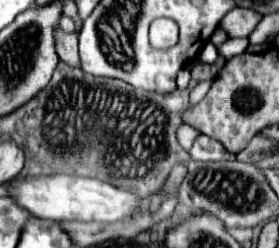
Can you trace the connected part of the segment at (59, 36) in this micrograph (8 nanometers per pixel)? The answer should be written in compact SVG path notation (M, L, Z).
M60 26L56 28L56 52L62 62L70 66L80 66L78 60L78 34L66 34Z

